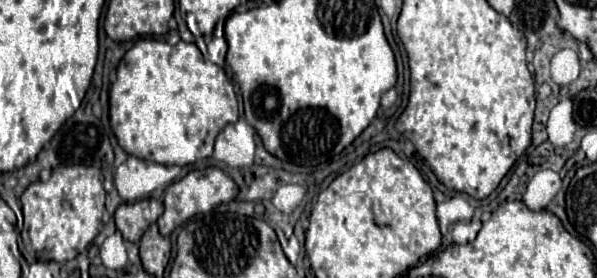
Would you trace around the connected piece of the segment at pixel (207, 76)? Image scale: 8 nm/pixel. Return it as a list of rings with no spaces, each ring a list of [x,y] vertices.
[[[140,37],[117,66],[117,80],[111,86],[109,94],[109,118],[117,142],[127,154],[163,166],[185,166],[213,154],[213,142],[217,134],[229,122],[235,122],[239,118],[239,110],[231,80],[219,66],[205,60],[193,42],[181,40],[179,44],[171,46],[162,39]]]

